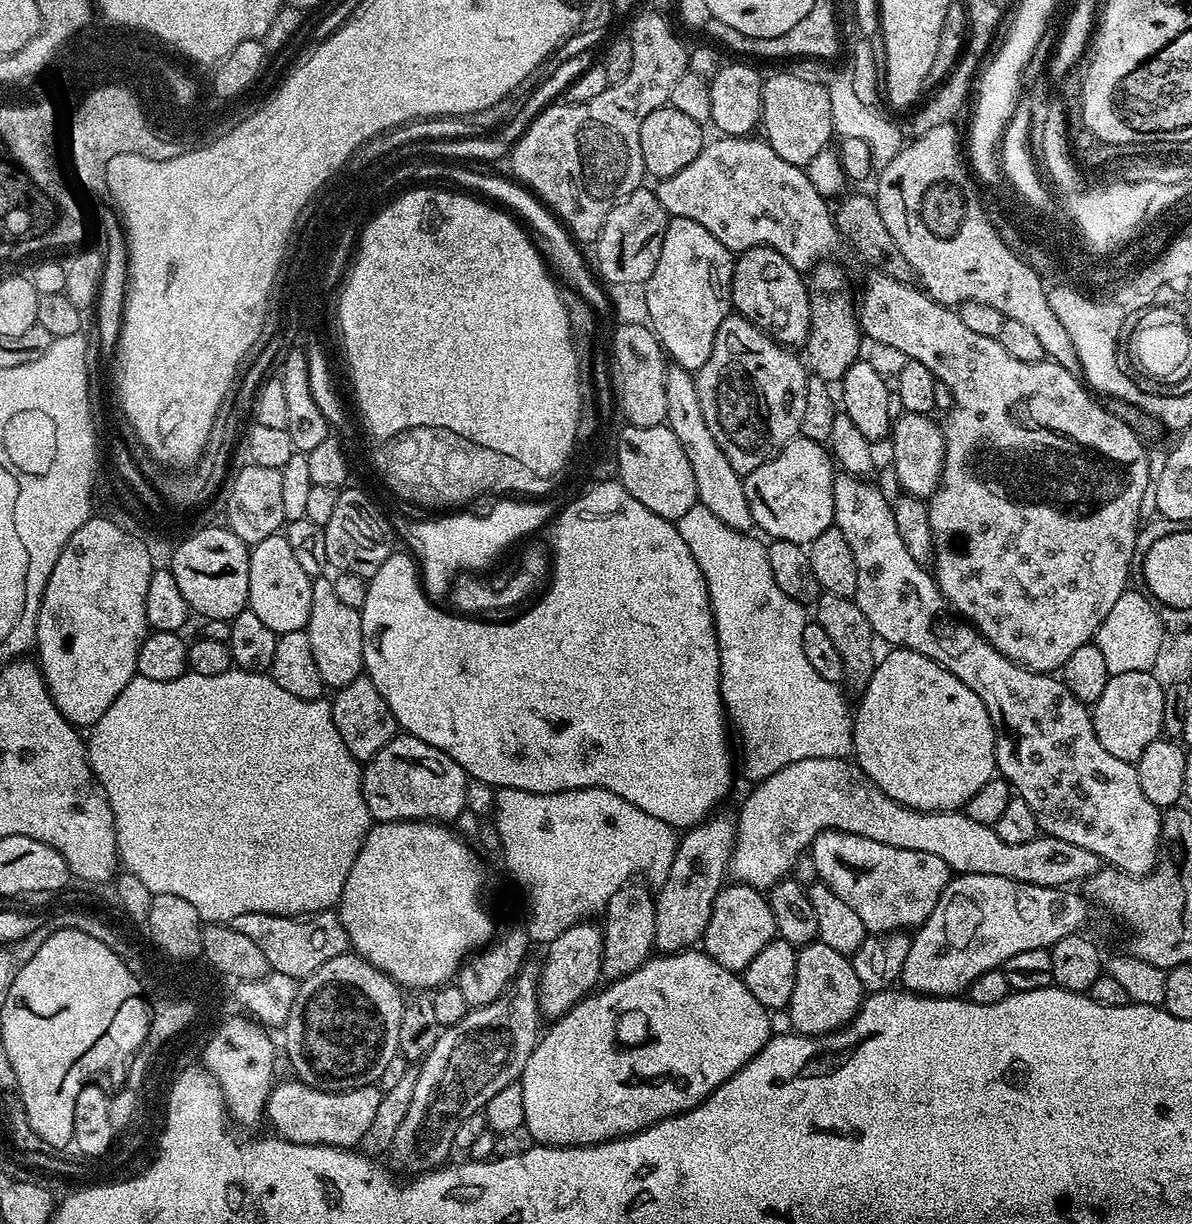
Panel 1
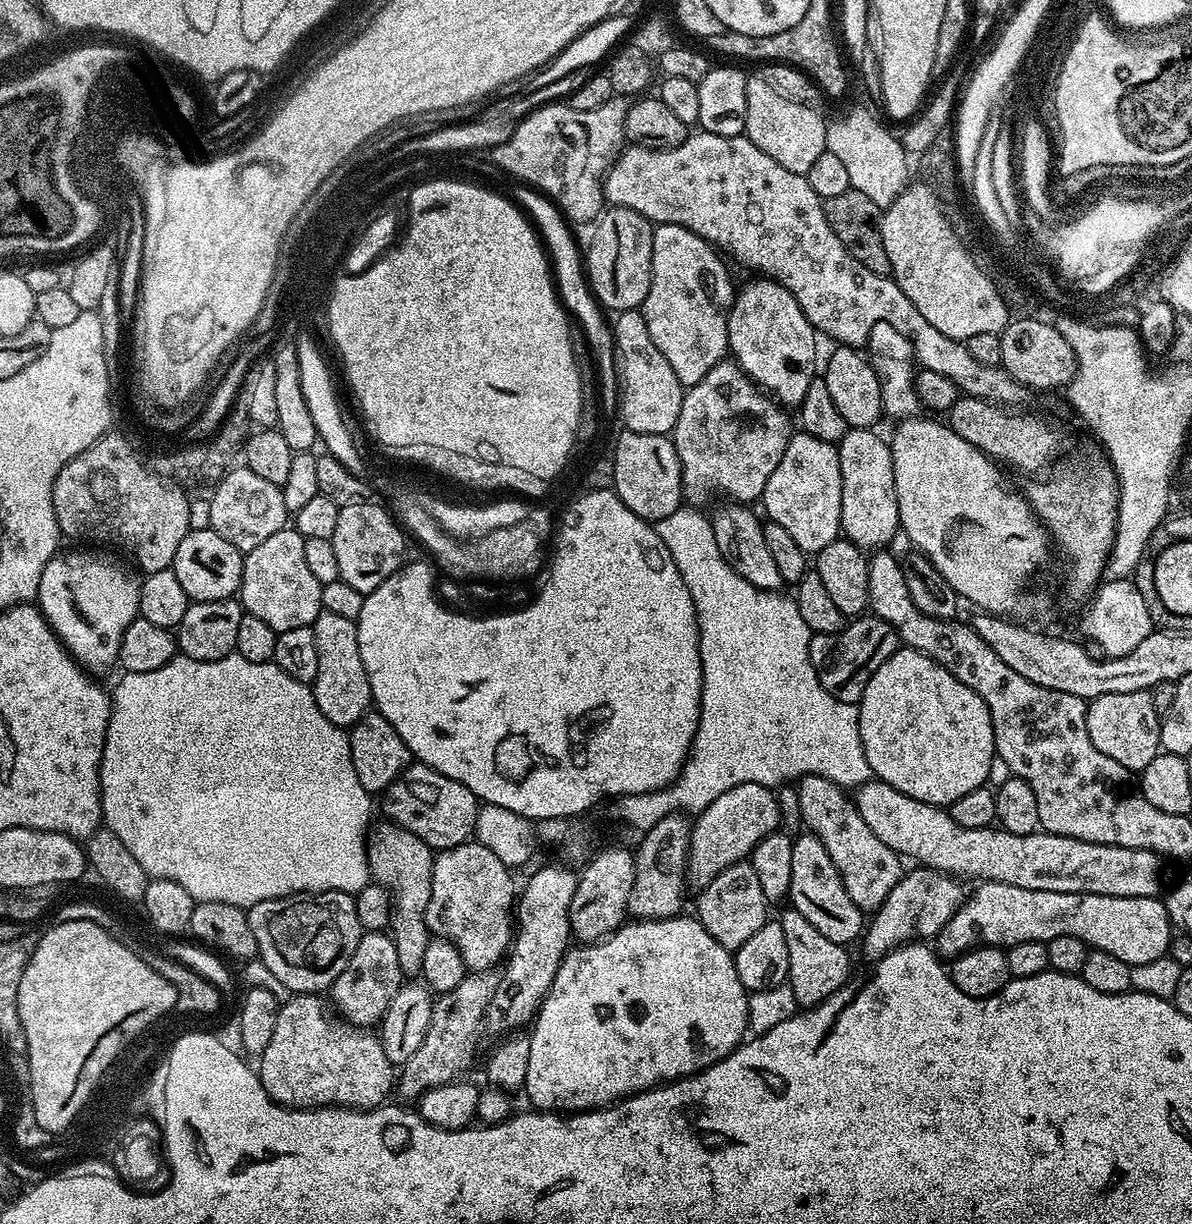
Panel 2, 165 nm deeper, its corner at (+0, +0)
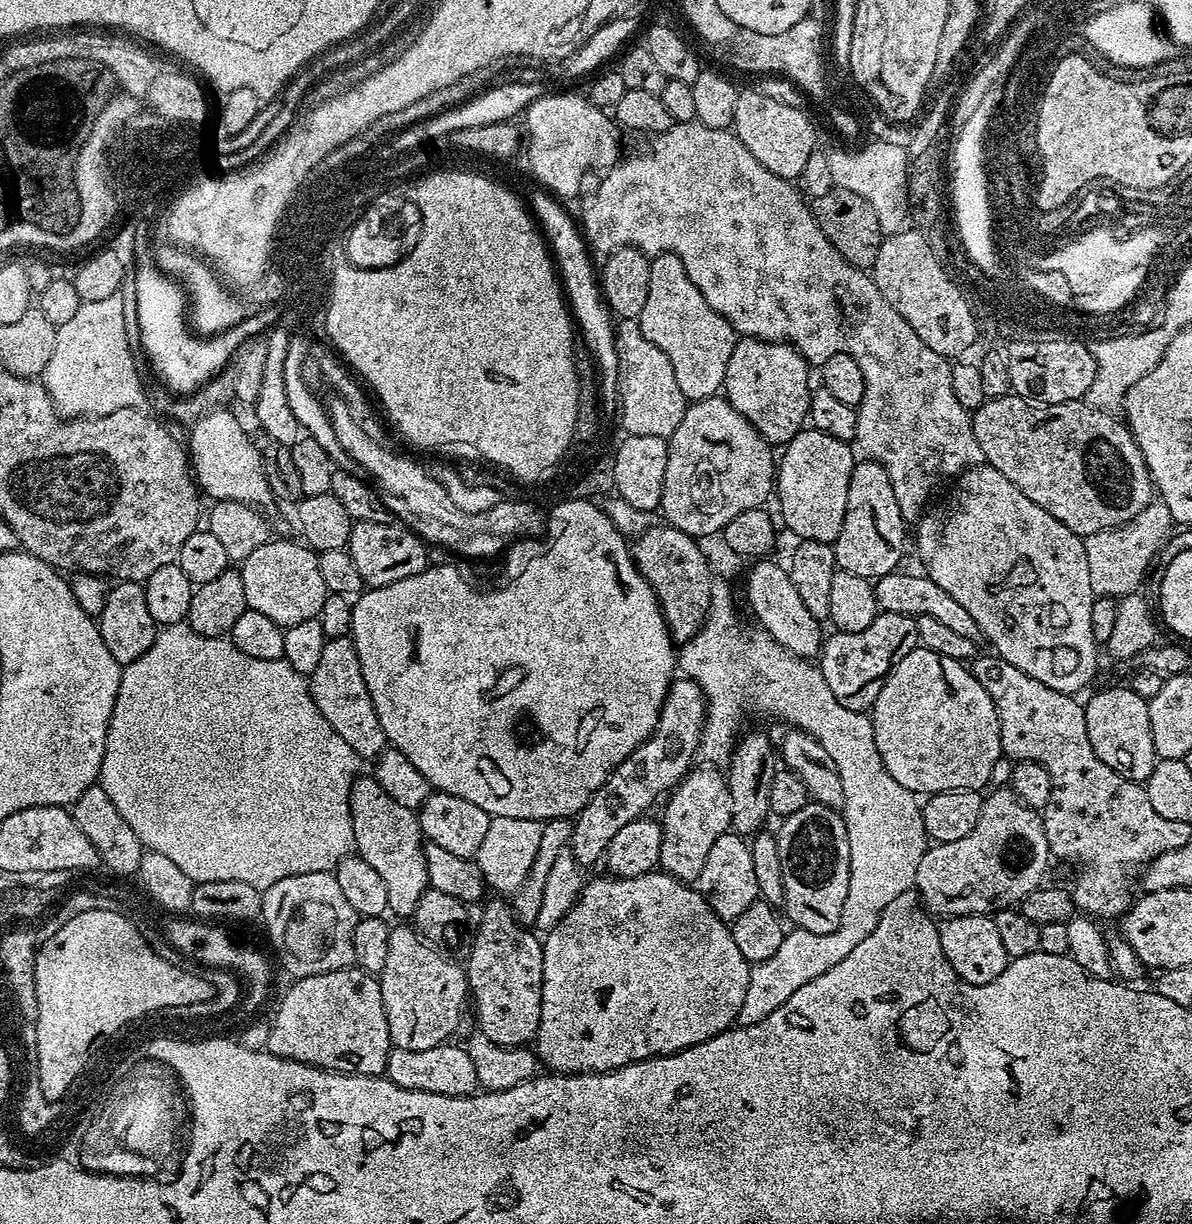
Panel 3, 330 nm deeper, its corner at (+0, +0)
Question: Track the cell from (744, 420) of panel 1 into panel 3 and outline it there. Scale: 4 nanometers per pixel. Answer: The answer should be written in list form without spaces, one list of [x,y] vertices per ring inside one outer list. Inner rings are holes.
[[[723,395],[689,403],[678,430],[667,441],[666,478],[659,511],[662,516],[664,512],[671,527],[697,538],[715,532],[717,535],[738,514],[769,503],[778,467],[774,456],[772,460],[773,449]]]

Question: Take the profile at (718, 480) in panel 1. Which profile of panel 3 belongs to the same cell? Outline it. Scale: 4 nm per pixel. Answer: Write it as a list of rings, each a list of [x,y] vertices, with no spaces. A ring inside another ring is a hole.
[[[760,558],[748,572],[748,604],[756,615],[755,623],[795,656],[812,658],[820,651],[822,635],[820,636],[821,621],[806,610],[798,590],[794,590],[794,582],[790,578],[787,567],[783,563],[775,564],[775,559]]]

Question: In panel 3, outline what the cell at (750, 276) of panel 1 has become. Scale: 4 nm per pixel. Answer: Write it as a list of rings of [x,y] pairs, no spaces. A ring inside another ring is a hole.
[[[745,336],[737,339],[730,354],[722,392],[734,410],[745,416],[769,445],[783,446],[805,427],[810,395],[808,371],[808,361],[791,344]]]

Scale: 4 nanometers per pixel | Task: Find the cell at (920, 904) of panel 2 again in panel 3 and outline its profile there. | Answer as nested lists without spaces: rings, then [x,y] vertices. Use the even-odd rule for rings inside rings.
[[[1004,786],[983,797],[978,822],[974,822],[974,830],[970,830],[966,838],[945,844],[933,843],[924,851],[922,862],[918,862],[914,888],[920,893],[920,903],[933,917],[987,916],[1002,908],[1019,905],[1035,888],[1041,887],[1045,883],[1044,871],[1048,868],[1048,860],[1050,861],[1050,853],[1043,815],[1037,809],[1022,803],[1012,793],[1011,787]]]

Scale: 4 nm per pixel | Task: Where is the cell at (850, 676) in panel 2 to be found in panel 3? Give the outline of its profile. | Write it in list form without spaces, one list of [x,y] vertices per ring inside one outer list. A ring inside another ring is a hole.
[[[883,610],[876,615],[874,622],[870,622],[870,626],[866,626],[866,630],[858,630],[858,634],[833,631],[831,635],[829,640],[827,637],[820,645],[820,673],[822,678],[826,678],[826,686],[830,686],[834,698],[838,698],[838,702],[846,706],[846,710],[859,712],[871,709],[890,670],[920,643],[913,617]]]

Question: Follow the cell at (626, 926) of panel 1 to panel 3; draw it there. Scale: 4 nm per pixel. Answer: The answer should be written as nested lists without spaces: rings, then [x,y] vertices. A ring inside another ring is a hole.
[[[712,766],[693,767],[683,781],[667,797],[668,805],[660,820],[662,854],[659,867],[676,880],[699,881],[702,866],[714,842],[732,827],[732,803],[728,781],[723,771]]]

